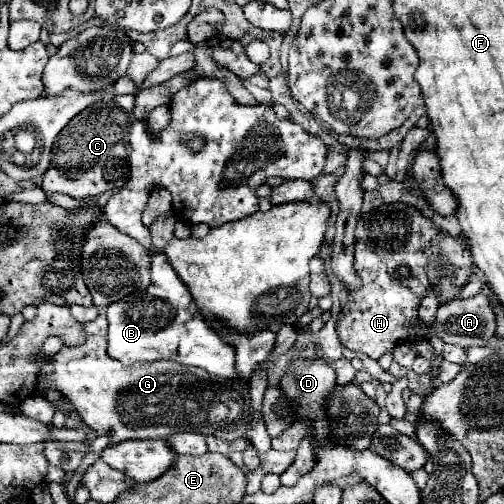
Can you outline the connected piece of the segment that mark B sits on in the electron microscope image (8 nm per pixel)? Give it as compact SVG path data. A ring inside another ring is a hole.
M164 252L152 254L152 284L146 290L128 294L108 306L108 356L132 366L136 362L174 360L186 366L198 366L212 376L238 378L234 368L234 348L212 332L196 308L186 284L172 272Z

